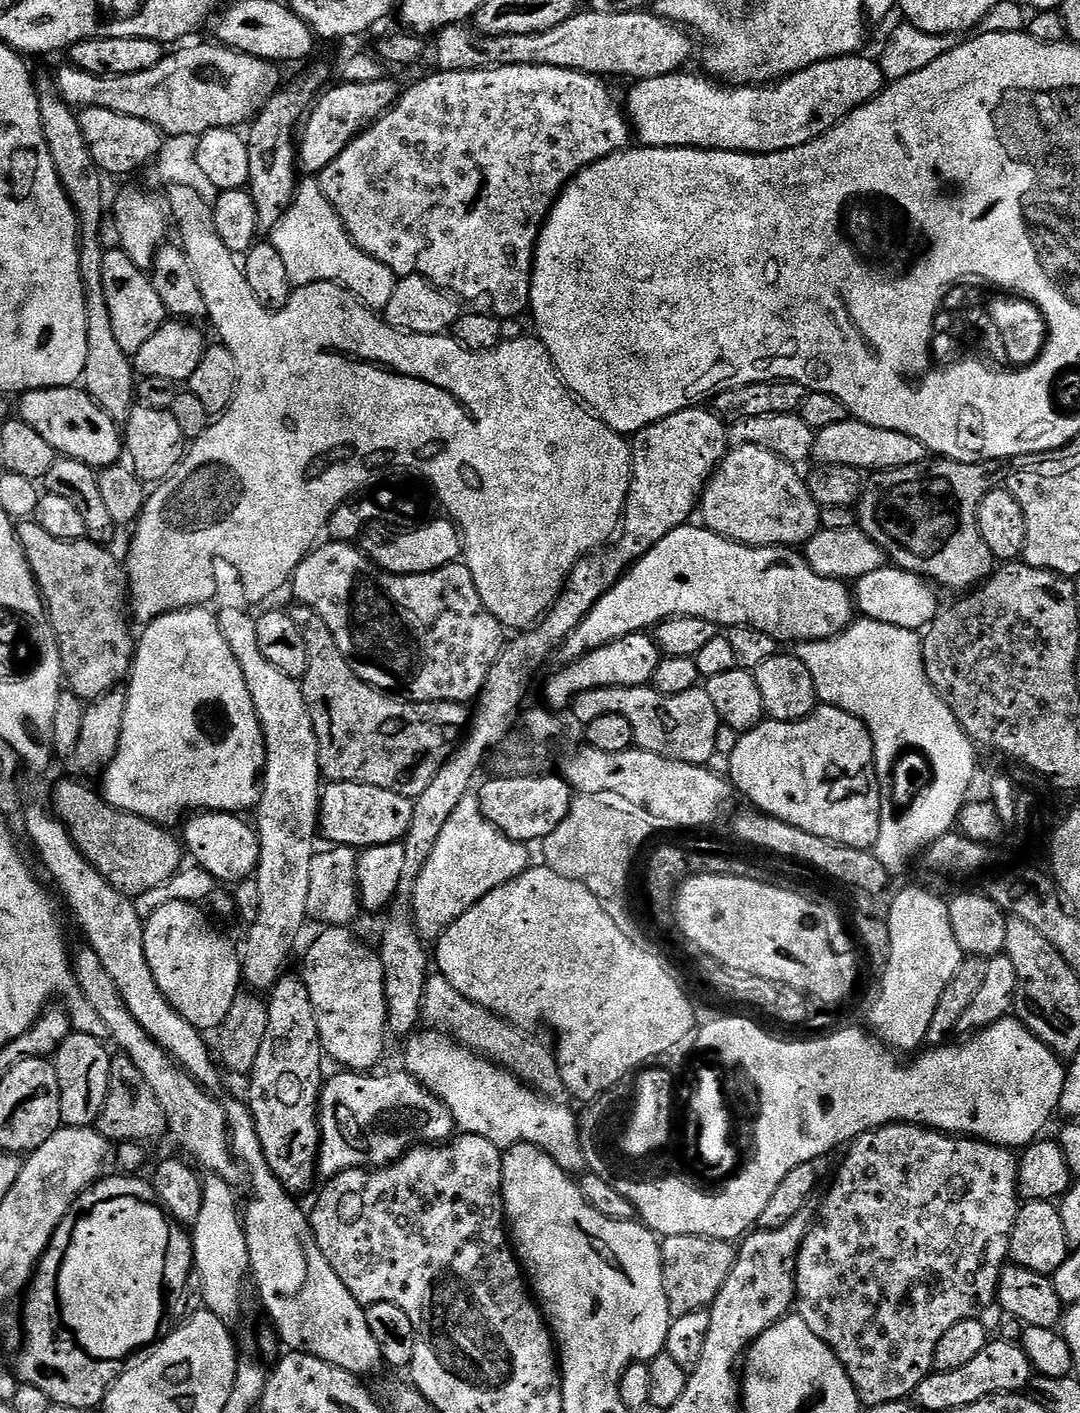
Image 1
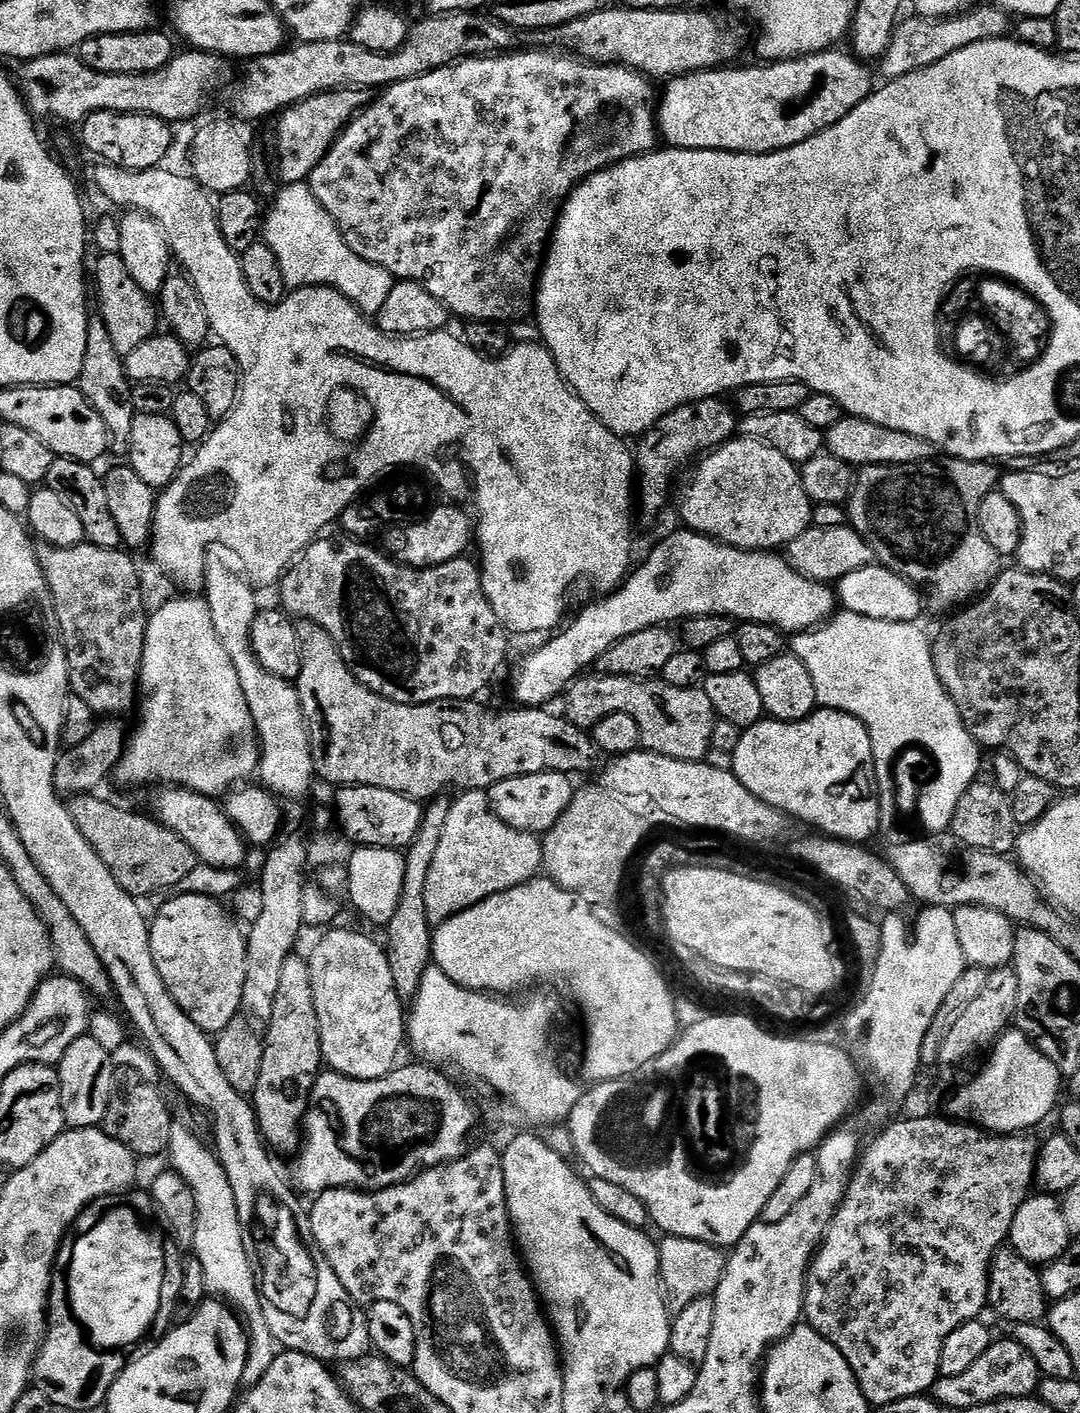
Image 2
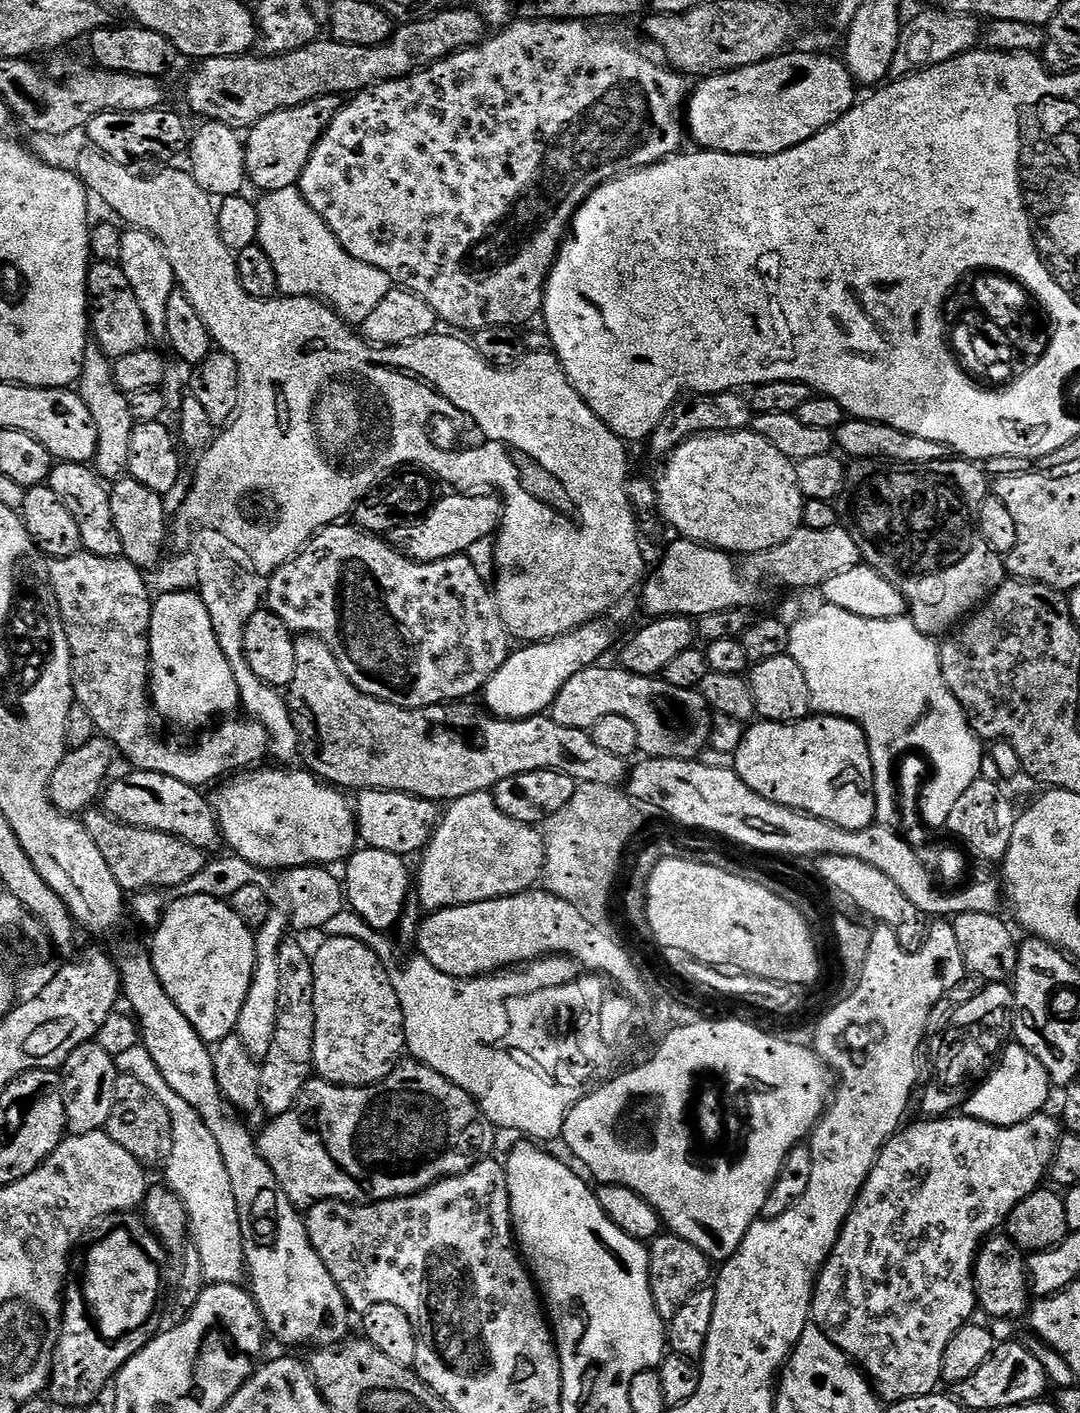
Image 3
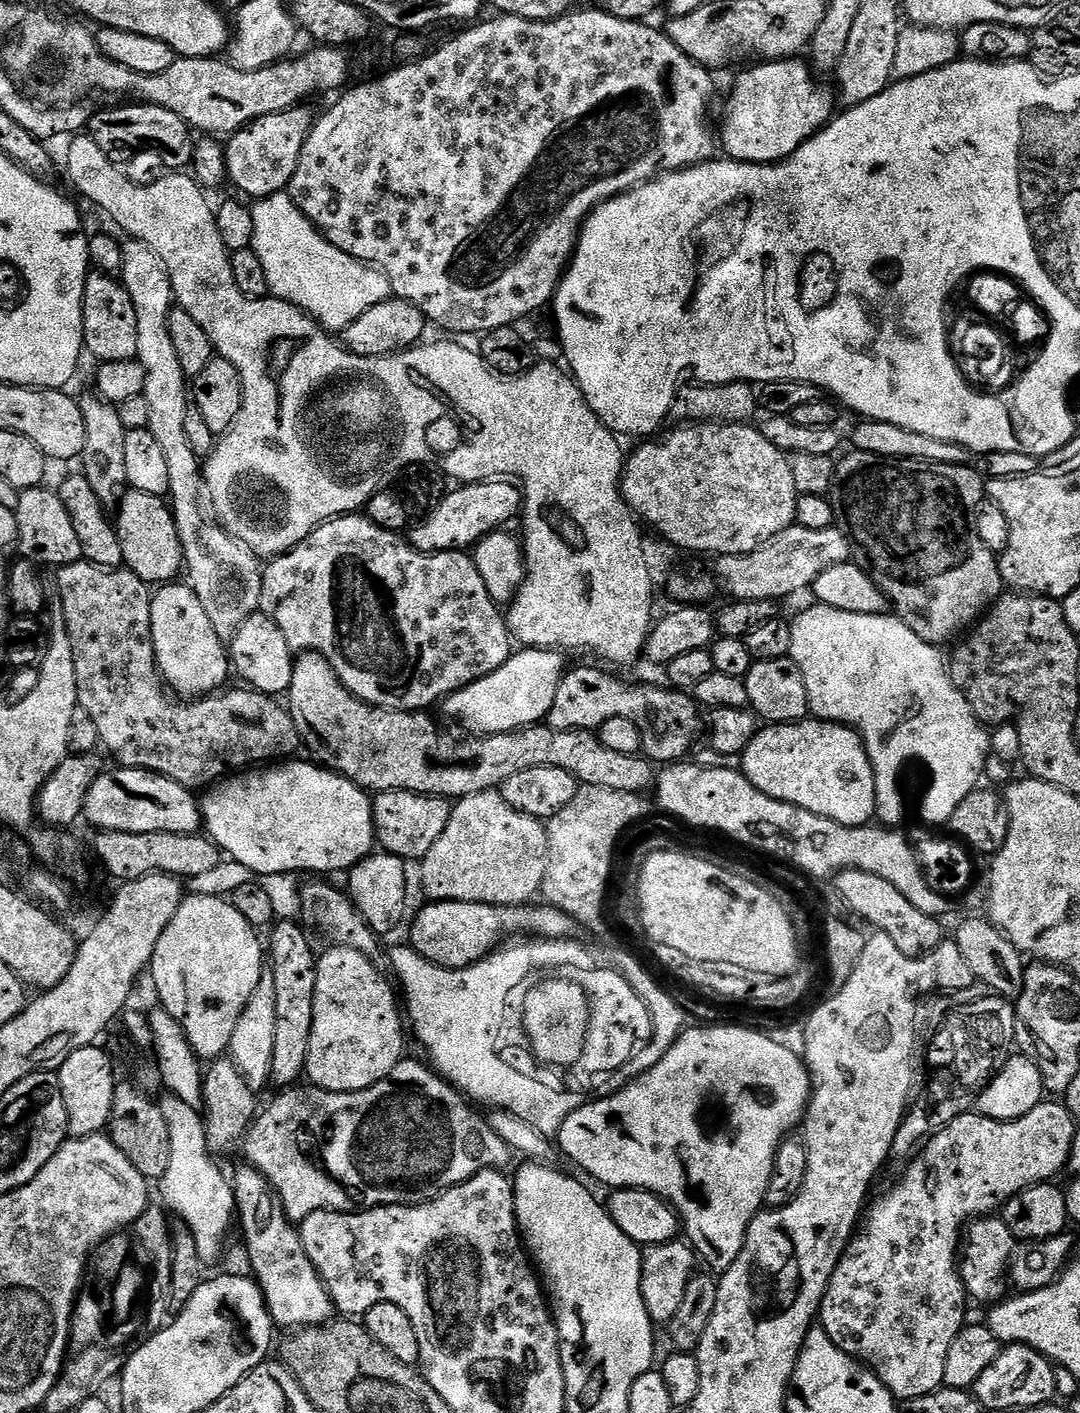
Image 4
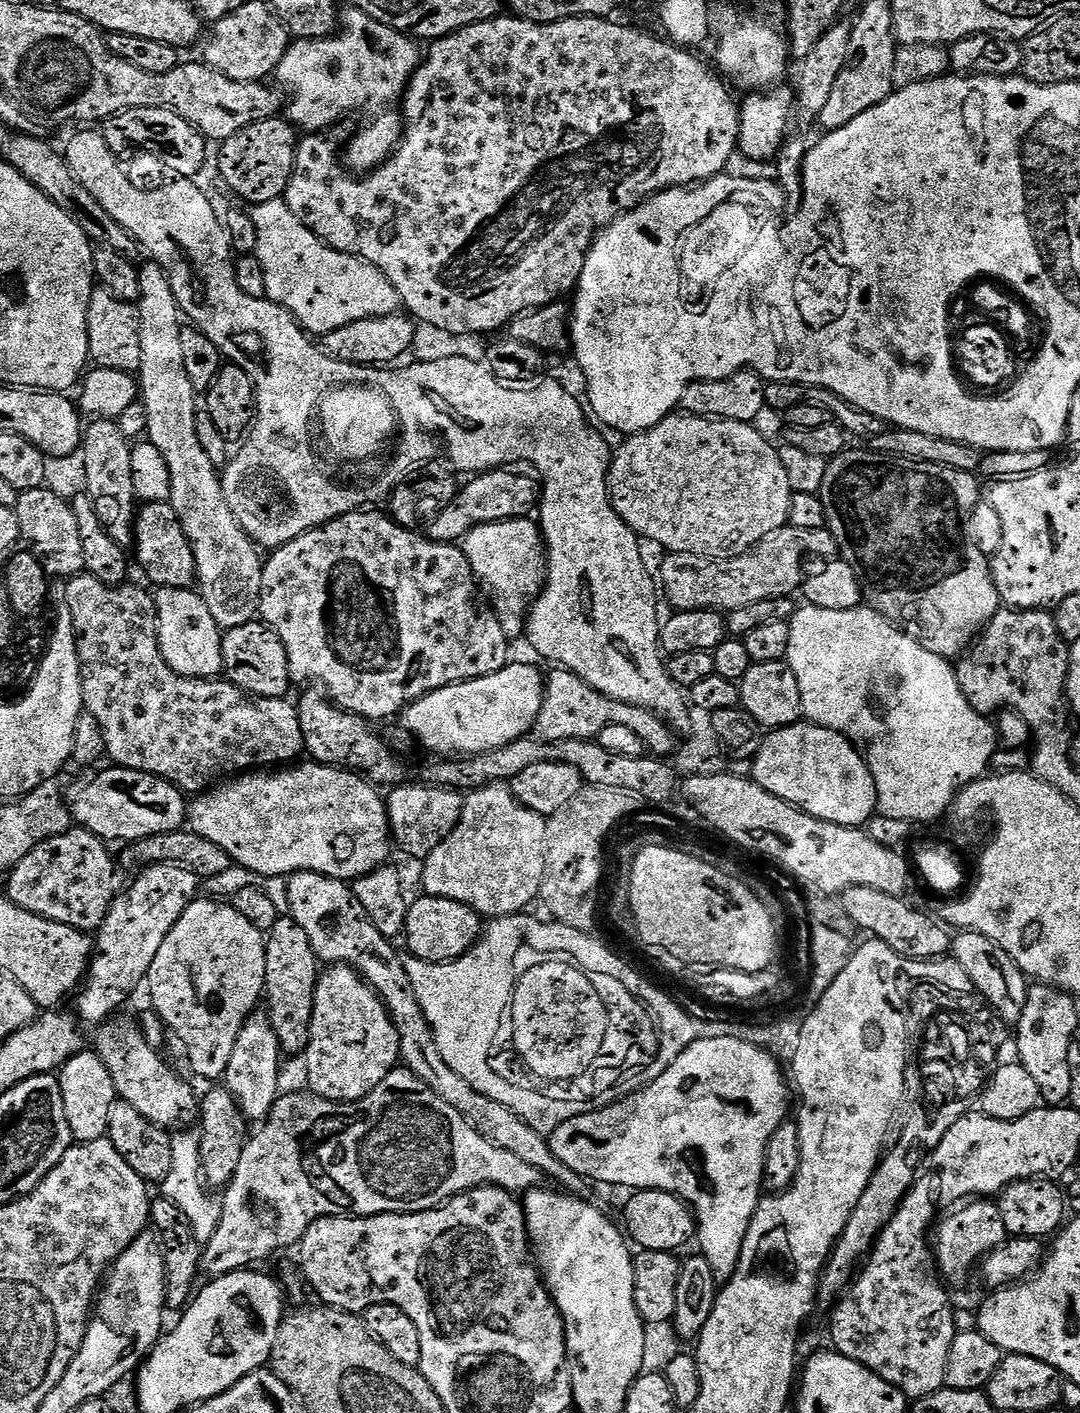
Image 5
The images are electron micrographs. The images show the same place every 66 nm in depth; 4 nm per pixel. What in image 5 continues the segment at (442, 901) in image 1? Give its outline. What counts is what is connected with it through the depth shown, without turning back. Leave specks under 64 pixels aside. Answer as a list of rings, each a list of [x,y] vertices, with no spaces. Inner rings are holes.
[[[507,783],[487,784],[481,788],[473,788],[465,795],[464,809],[462,810],[462,818],[458,818],[458,826],[454,826],[454,830],[444,841],[441,842],[425,860],[422,862],[424,873],[421,874],[420,880],[424,883],[423,891],[430,896],[438,898],[446,898],[454,902],[462,902],[467,908],[472,908],[482,918],[495,918],[497,916],[515,916],[523,913],[527,904],[537,903],[540,895],[540,887],[542,886],[543,872],[546,870],[547,864],[547,826],[548,820],[543,816],[539,816],[534,810],[530,810],[518,802],[518,798],[512,793],[511,787]]]

